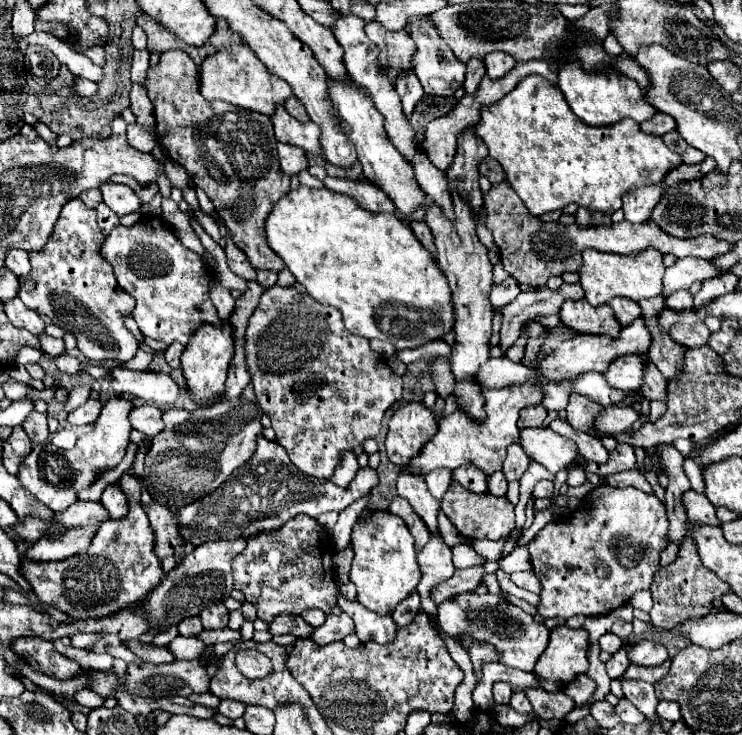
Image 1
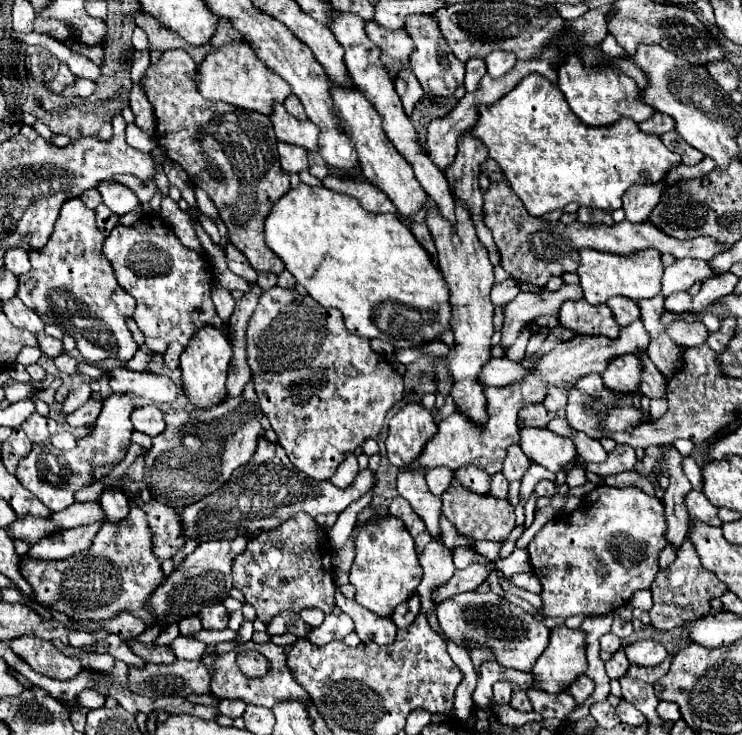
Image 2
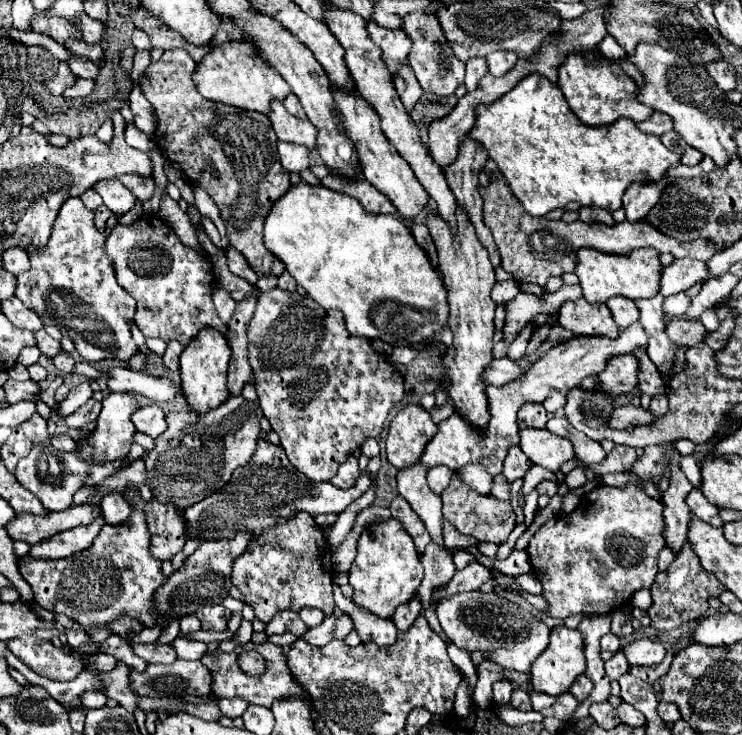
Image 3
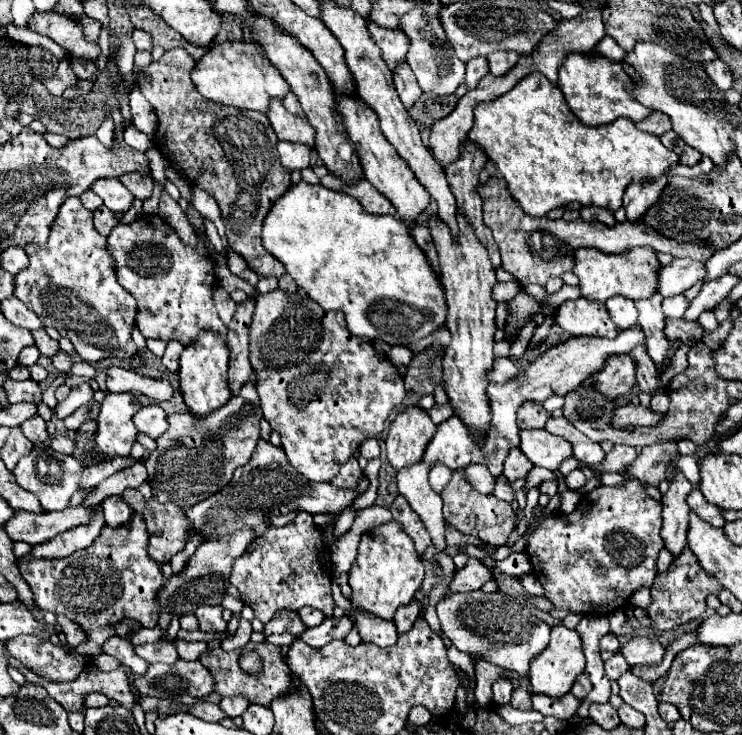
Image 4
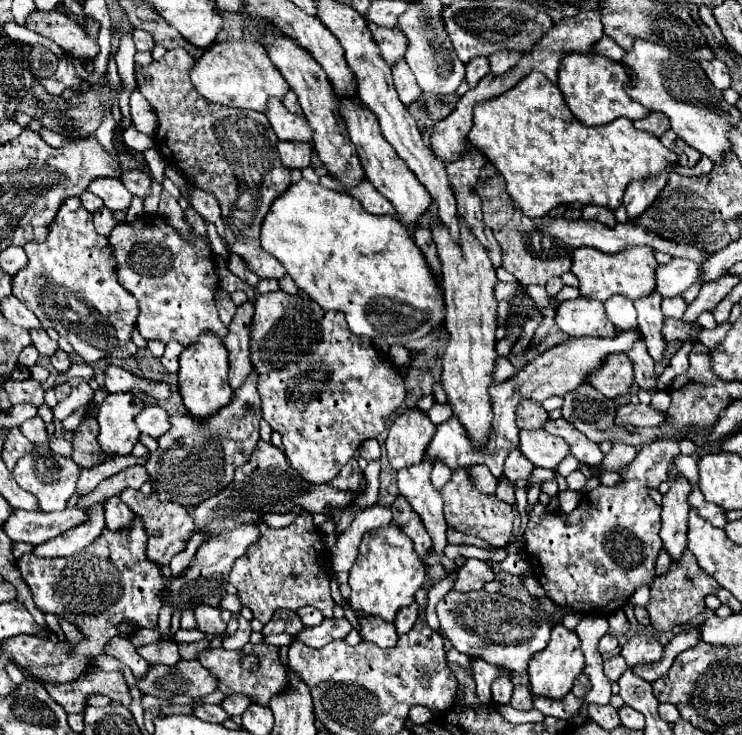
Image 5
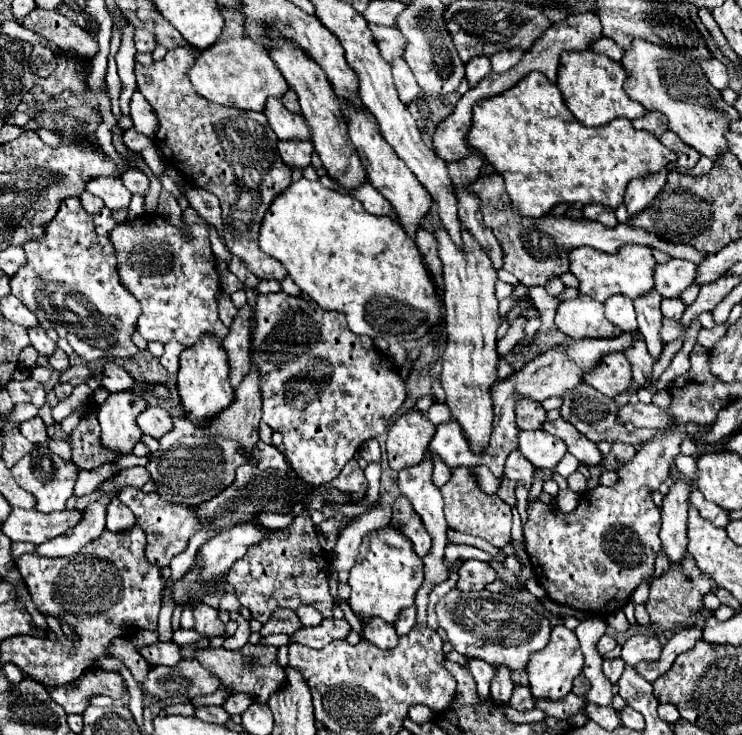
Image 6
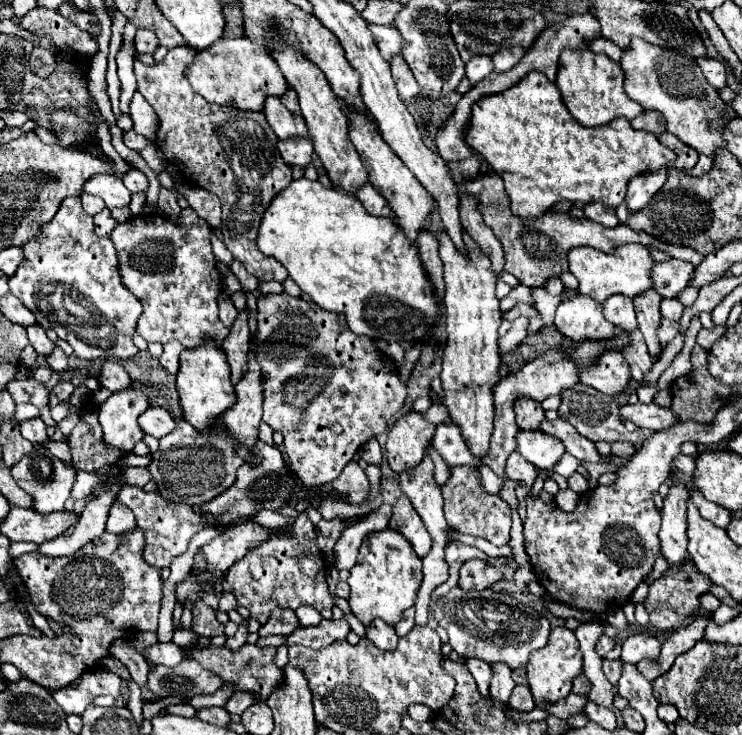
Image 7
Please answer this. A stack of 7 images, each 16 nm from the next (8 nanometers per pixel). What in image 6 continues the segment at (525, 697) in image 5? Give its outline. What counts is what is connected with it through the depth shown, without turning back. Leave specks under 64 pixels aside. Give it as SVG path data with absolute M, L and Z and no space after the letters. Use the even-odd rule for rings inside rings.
M516 686L514 694L510 698L510 706L516 710L532 710L534 708L534 698L528 686Z

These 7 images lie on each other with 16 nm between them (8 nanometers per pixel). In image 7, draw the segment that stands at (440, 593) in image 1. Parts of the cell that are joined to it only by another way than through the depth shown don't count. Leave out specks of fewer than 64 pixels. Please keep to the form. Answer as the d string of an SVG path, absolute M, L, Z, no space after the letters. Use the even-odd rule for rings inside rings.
M466 560L460 568L460 582L458 588L464 590L484 590L492 582L502 580L502 574L498 568L484 560Z

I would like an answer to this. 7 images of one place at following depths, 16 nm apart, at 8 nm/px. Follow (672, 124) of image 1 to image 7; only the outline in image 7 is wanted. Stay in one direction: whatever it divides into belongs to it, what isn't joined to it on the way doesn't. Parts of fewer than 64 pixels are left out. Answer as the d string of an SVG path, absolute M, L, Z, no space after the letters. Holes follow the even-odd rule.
M644 112L642 116L634 118L630 124L636 130L646 130L652 132L654 136L660 136L664 132L664 116L660 116L660 112Z

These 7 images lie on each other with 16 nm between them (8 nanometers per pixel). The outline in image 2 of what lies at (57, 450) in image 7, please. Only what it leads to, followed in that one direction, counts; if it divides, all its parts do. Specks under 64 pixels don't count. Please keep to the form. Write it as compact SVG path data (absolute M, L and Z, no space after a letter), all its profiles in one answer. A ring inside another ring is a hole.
M64 430L64 432L58 432L58 434L52 436L52 444L58 450L70 450L70 448L76 446L76 436L70 430Z

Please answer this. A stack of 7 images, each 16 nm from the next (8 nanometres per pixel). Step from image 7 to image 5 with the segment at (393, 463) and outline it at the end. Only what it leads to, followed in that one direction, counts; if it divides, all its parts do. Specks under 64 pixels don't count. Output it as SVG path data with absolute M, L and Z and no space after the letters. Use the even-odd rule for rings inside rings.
M408 408L392 422L386 438L388 462L394 470L418 464L424 458L426 446L432 440L436 426L428 414L418 408Z

